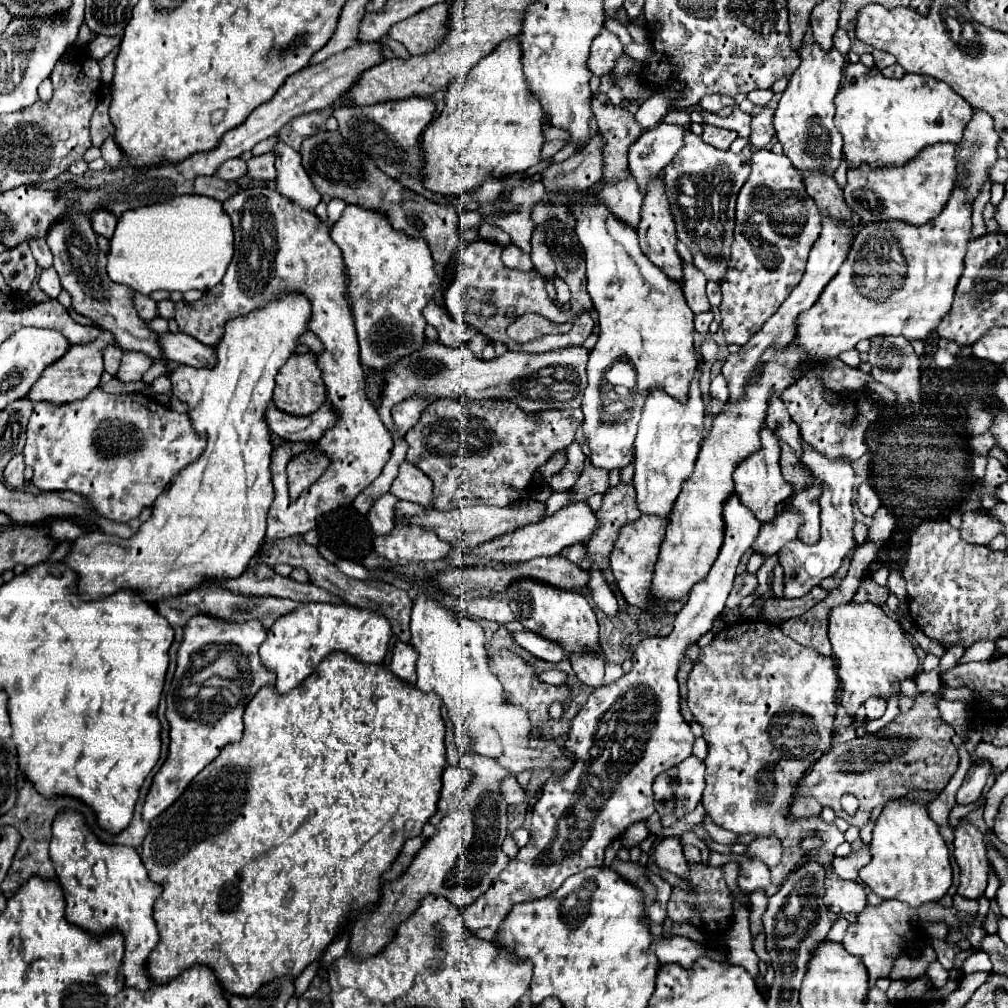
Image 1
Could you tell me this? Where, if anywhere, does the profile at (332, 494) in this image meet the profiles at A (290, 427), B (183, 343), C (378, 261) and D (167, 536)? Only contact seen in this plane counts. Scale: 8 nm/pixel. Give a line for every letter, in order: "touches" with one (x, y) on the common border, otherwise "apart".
A: touches (323, 431)
B: touches (197, 339)
C: touches (348, 298)
D: touches (264, 306)

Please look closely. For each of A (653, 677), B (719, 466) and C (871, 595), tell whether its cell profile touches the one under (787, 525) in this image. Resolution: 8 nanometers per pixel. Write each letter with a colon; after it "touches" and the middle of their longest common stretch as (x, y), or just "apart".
A: touches (756, 536)
B: apart
C: apart

